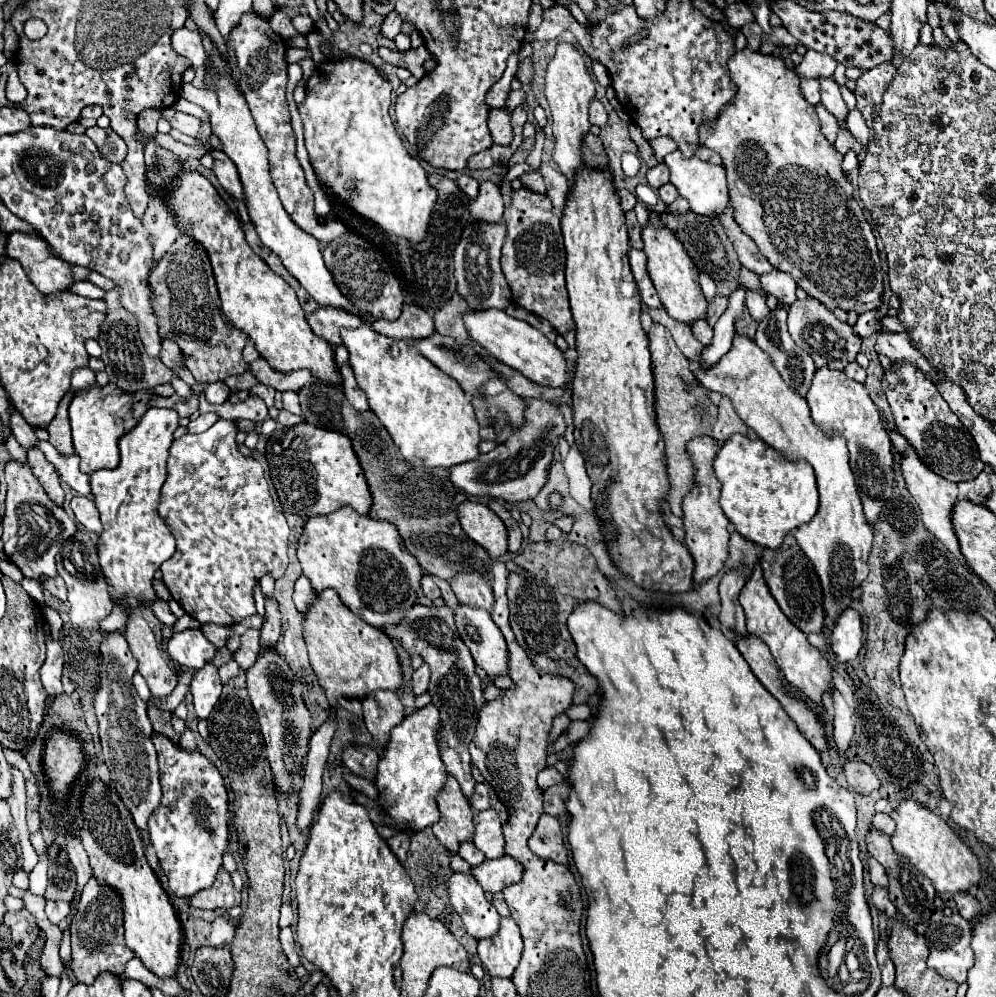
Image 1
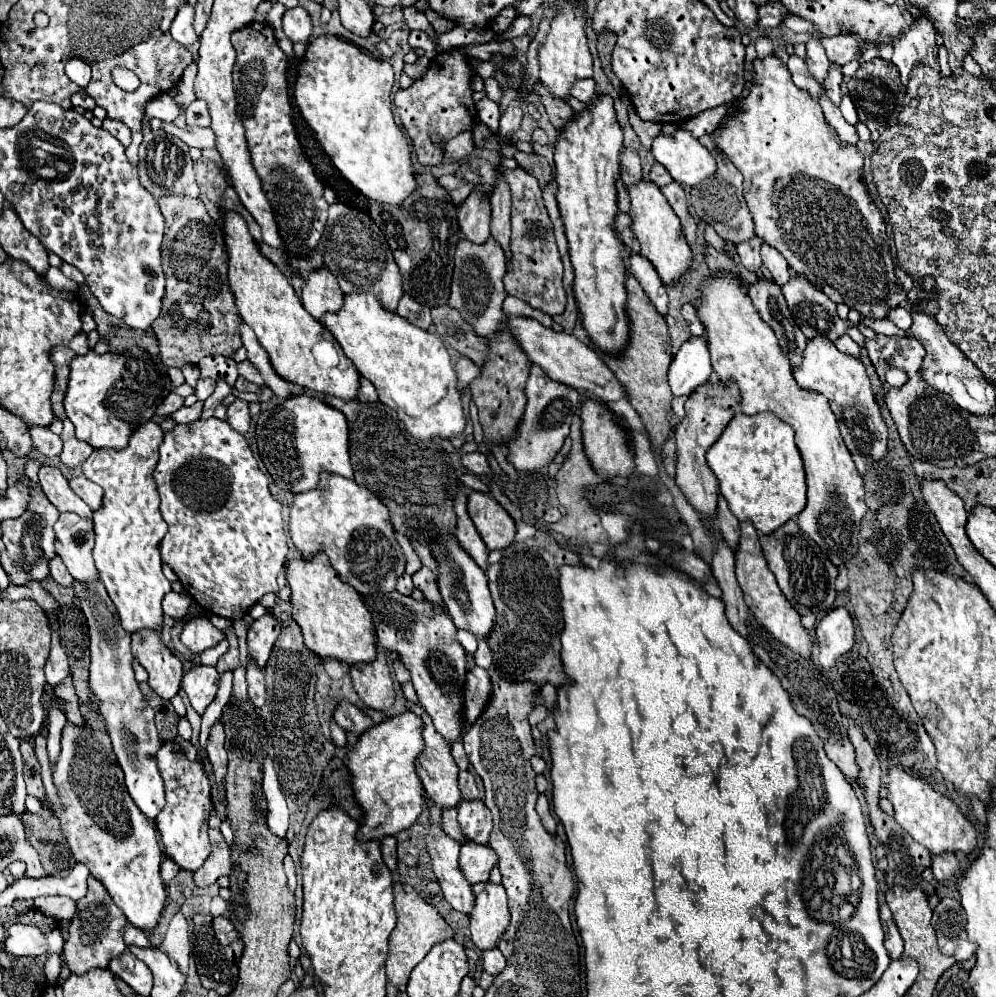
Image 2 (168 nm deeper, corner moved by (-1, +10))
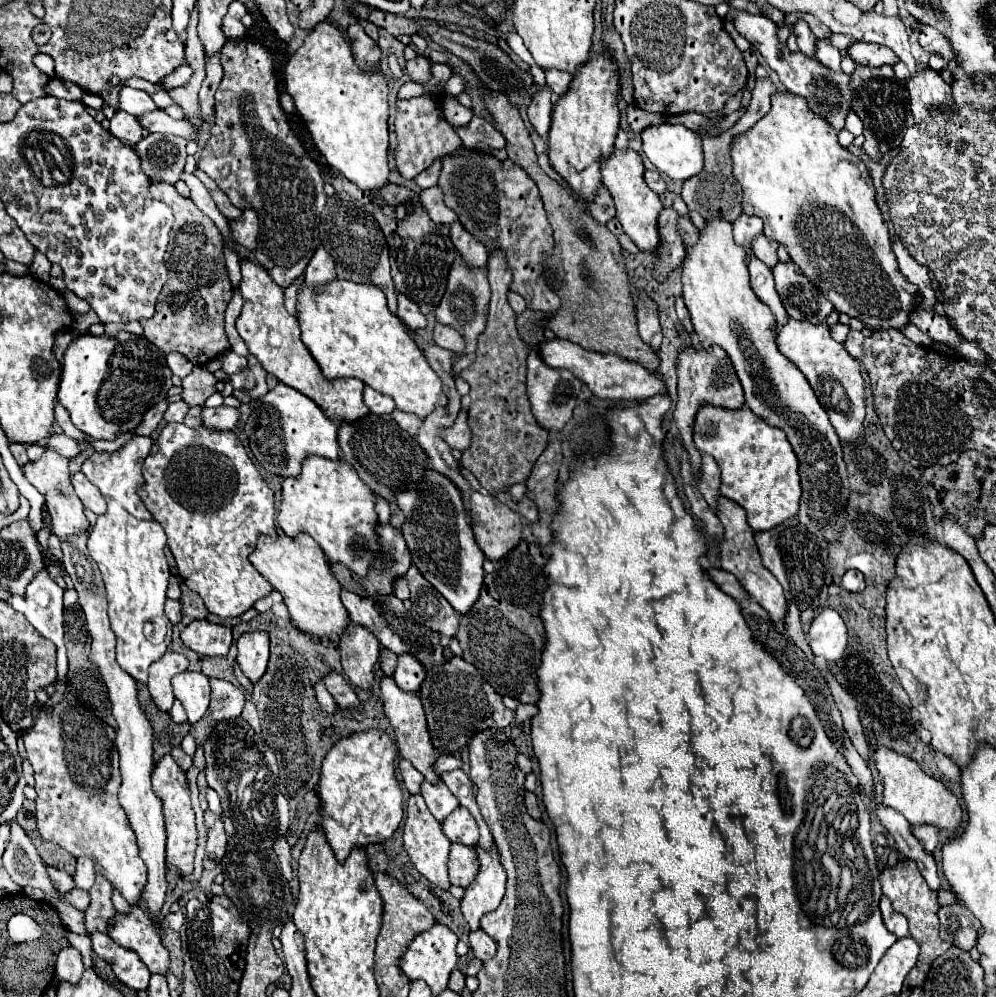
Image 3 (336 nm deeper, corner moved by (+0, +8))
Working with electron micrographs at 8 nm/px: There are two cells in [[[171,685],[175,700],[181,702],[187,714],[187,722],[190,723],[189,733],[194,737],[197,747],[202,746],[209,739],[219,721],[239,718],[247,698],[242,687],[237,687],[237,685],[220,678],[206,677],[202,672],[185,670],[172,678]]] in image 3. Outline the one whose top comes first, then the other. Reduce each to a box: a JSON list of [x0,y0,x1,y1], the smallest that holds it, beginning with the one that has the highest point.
[[171,670,211,723],[189,677,247,746]]

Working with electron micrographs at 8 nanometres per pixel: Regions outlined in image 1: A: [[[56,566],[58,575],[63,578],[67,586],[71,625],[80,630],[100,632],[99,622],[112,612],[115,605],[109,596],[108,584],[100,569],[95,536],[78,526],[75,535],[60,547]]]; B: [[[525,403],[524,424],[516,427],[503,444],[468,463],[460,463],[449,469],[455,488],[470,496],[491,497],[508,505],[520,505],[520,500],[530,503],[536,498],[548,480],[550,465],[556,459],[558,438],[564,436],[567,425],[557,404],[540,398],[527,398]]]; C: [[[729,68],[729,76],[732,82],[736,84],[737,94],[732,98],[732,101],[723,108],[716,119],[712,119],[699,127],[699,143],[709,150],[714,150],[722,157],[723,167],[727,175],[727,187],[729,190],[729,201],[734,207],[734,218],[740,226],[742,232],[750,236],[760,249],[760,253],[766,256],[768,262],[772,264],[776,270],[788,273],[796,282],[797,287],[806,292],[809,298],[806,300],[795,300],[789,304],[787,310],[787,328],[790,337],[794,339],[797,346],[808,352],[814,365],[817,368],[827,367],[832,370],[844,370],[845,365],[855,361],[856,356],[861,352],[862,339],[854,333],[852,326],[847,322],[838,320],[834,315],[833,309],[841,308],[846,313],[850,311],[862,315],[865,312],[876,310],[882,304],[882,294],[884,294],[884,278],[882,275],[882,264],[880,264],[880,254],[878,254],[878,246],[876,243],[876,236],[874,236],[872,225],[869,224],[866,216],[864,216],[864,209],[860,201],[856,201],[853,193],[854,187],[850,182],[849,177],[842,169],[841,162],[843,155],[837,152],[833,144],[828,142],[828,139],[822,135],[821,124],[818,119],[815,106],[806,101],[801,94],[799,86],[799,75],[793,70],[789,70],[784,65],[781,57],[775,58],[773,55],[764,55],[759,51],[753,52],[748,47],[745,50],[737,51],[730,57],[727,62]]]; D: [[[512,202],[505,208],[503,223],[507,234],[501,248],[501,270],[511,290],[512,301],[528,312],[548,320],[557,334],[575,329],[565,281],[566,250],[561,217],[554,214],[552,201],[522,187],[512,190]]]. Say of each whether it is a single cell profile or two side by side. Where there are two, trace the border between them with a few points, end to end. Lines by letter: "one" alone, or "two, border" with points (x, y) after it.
A: one
B: one
C: two, border (809, 297), (815, 297), (832, 309)
D: one

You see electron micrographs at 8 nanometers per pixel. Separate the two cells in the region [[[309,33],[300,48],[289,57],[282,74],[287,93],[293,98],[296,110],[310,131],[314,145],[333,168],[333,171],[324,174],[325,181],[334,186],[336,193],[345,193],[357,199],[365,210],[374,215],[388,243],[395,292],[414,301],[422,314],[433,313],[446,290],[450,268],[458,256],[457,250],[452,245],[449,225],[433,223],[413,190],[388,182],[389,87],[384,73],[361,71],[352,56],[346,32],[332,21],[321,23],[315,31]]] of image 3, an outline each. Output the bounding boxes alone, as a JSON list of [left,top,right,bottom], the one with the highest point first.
[[283,20,390,190],[324,171,458,315]]

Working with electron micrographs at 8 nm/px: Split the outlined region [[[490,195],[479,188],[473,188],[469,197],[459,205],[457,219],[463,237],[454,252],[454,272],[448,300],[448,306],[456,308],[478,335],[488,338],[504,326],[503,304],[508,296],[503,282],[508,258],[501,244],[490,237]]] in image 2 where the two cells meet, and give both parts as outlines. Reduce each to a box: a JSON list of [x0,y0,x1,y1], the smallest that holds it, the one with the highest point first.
[[457,188,492,244],[448,237,508,338]]

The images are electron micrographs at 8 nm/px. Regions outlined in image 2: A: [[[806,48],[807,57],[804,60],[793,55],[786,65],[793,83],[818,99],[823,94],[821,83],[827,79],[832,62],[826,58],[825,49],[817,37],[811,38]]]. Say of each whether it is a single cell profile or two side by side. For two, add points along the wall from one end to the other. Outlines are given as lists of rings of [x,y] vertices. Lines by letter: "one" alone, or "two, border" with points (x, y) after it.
A: two, border (804, 59), (808, 72), (820, 84)

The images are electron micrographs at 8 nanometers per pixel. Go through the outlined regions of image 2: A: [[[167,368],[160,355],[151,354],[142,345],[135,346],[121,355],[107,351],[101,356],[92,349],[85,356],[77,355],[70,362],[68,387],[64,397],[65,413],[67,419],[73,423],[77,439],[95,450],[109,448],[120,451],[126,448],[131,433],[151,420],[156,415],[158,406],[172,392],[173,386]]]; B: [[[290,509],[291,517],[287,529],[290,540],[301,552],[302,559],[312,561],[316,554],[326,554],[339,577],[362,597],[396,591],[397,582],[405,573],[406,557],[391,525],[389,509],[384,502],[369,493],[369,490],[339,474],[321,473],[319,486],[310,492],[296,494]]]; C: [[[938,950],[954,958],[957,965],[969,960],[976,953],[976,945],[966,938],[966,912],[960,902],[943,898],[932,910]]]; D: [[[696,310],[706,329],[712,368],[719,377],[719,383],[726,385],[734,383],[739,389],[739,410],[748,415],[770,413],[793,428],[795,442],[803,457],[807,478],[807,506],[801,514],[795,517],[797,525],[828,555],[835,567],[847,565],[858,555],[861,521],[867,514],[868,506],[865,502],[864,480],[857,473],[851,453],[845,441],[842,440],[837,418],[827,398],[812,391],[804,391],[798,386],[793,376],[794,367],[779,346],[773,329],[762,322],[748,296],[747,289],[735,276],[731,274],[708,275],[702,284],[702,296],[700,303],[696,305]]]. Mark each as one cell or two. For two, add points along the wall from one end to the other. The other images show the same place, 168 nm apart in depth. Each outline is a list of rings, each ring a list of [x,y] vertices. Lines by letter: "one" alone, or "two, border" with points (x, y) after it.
A: one
B: one
C: one
D: one

